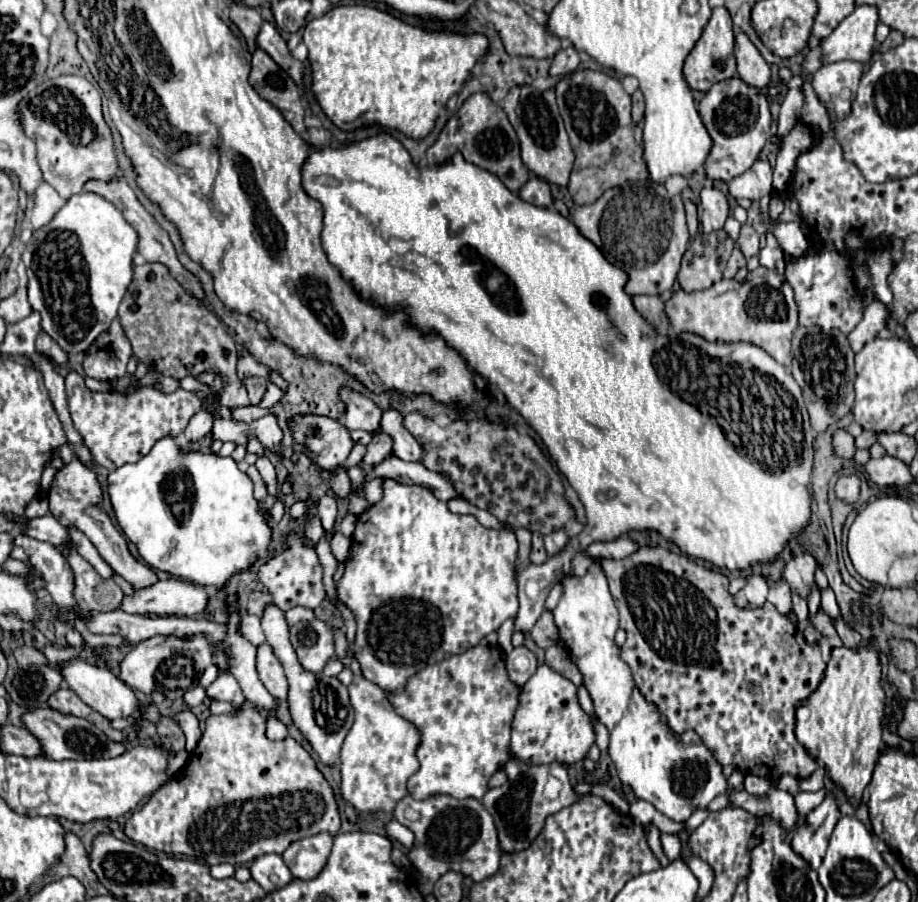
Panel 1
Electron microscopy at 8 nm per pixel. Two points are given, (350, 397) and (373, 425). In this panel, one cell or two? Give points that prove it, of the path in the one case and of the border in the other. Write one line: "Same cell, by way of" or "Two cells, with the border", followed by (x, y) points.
Same cell, by way of (354, 412)

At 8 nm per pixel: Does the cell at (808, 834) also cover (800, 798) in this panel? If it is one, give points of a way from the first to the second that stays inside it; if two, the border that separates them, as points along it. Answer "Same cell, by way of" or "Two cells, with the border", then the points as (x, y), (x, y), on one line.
Two cells, with the border (801, 823), (806, 822), (807, 815), (809, 815), (809, 813), (812, 813), (825, 800), (825, 797), (828, 795)

